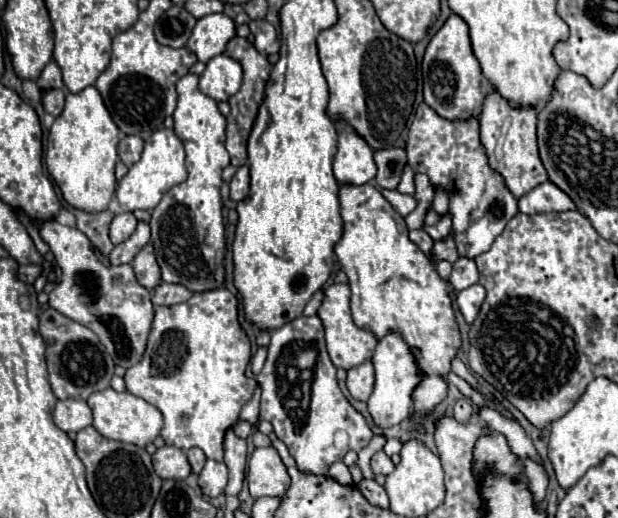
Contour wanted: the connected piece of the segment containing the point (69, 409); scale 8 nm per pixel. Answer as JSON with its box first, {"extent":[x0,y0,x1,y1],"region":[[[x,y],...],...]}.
{"extent":[53,400,93,432],"region":[[[59,400],[53,410],[53,422],[63,432],[79,432],[81,428],[87,428],[93,422],[91,410],[87,402],[83,400]]]}

